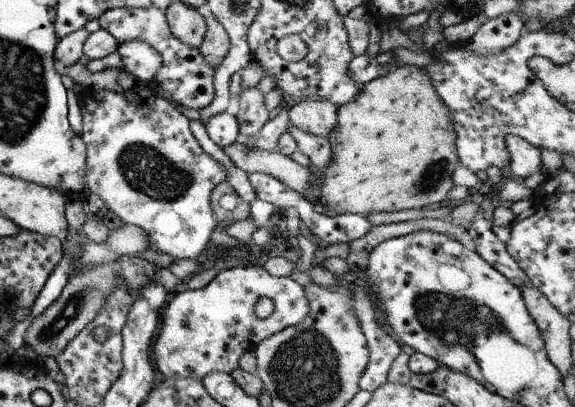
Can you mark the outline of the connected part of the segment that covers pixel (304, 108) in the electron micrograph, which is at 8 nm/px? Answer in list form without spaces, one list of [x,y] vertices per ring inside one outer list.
[[[327,99],[301,101],[288,111],[290,125],[305,133],[325,137],[337,127],[337,110],[338,107]]]

